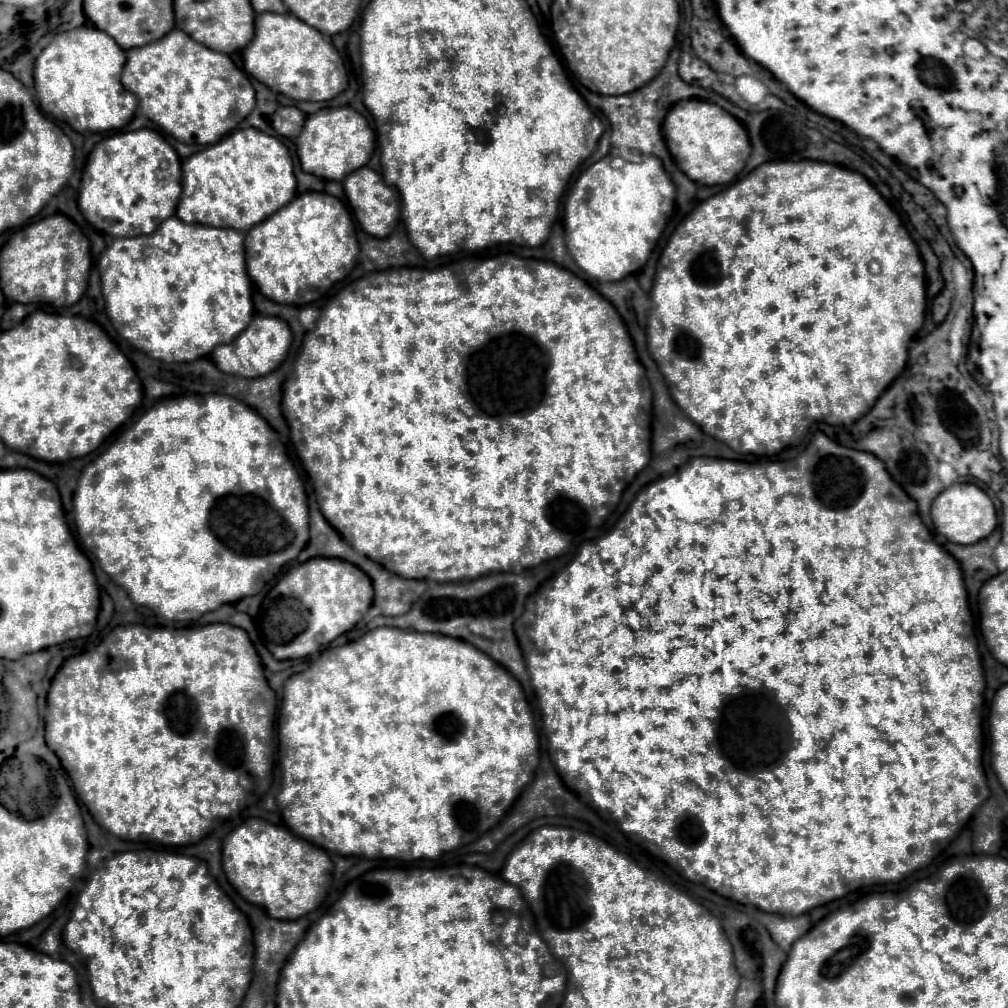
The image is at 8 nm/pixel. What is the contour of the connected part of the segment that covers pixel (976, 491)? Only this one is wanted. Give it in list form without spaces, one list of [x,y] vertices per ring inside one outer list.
[[[951,484],[945,488],[931,506],[931,518],[935,524],[935,530],[943,534],[949,542],[955,544],[975,544],[983,538],[987,538],[995,526],[997,526],[997,512],[993,506],[993,500],[975,484]]]

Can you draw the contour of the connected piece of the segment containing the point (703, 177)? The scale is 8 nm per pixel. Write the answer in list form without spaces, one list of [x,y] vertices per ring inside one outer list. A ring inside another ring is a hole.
[[[703,100],[677,102],[663,122],[663,138],[681,172],[693,182],[705,186],[733,182],[751,154],[749,136],[741,122],[723,108]]]

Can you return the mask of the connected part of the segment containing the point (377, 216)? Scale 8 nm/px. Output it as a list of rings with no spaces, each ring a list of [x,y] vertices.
[[[367,166],[349,174],[345,178],[343,186],[345,186],[349,206],[357,218],[357,222],[361,224],[361,228],[375,238],[385,238],[393,230],[393,226],[397,224],[397,218],[399,218],[399,194],[397,194],[397,190],[387,186],[383,182],[383,178]]]

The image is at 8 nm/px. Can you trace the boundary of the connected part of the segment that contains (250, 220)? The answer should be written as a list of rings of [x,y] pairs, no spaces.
[[[257,128],[235,130],[217,144],[195,152],[183,166],[183,194],[177,218],[187,224],[233,228],[247,232],[295,196],[295,176],[289,150],[273,136]]]

